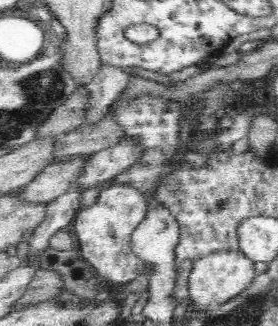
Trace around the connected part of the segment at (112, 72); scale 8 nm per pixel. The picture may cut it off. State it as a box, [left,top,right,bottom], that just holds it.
[84,63,130,124]

